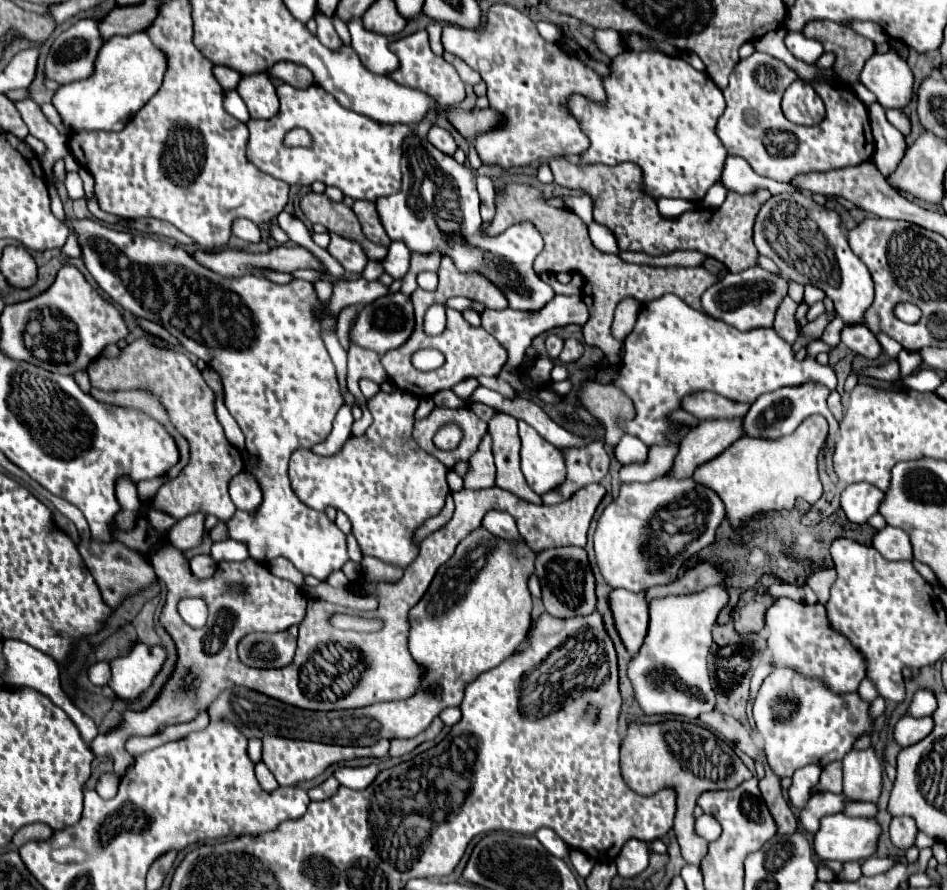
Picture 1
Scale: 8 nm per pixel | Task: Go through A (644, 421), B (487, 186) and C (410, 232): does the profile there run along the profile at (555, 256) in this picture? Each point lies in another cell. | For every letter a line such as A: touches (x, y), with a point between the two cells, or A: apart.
A: touches (679, 298)
B: touches (494, 207)
C: touches (514, 224)

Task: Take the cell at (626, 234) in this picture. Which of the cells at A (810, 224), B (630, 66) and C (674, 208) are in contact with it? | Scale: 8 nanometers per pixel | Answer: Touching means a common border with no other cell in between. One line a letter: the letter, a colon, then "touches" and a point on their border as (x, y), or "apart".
A: touches (753, 225)
B: touches (619, 163)
C: touches (672, 217)

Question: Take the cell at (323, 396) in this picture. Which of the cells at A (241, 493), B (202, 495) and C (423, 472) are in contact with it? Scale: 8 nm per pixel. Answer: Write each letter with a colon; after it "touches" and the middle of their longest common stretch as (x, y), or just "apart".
A: touches (258, 487)
B: touches (231, 517)
C: touches (291, 485)

